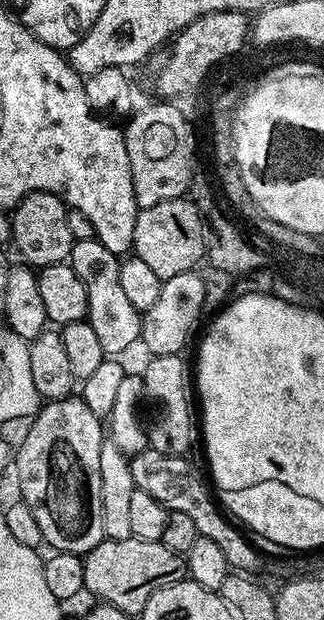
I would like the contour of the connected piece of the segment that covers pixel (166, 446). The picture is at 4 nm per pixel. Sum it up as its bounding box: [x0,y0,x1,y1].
[142,355,198,457]

